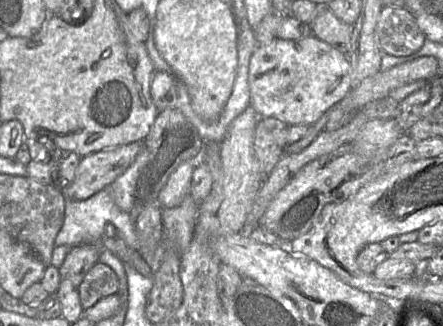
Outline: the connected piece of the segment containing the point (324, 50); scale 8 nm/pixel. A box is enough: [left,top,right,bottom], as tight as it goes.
[248,35,351,125]

